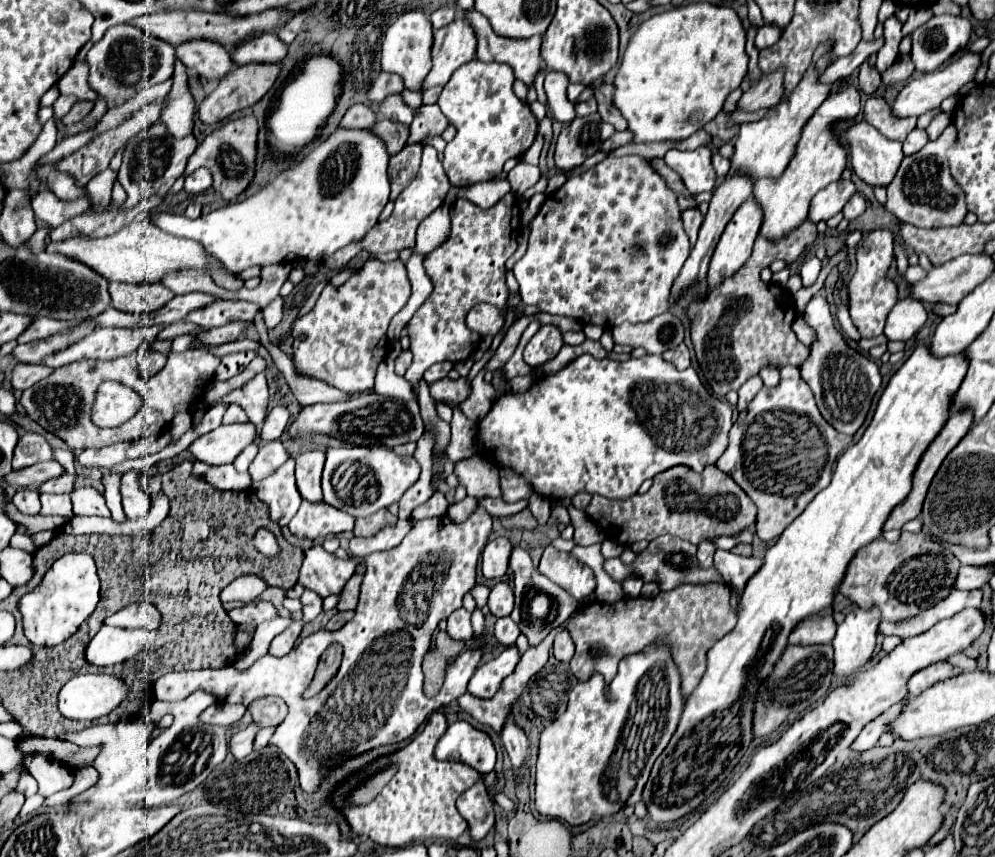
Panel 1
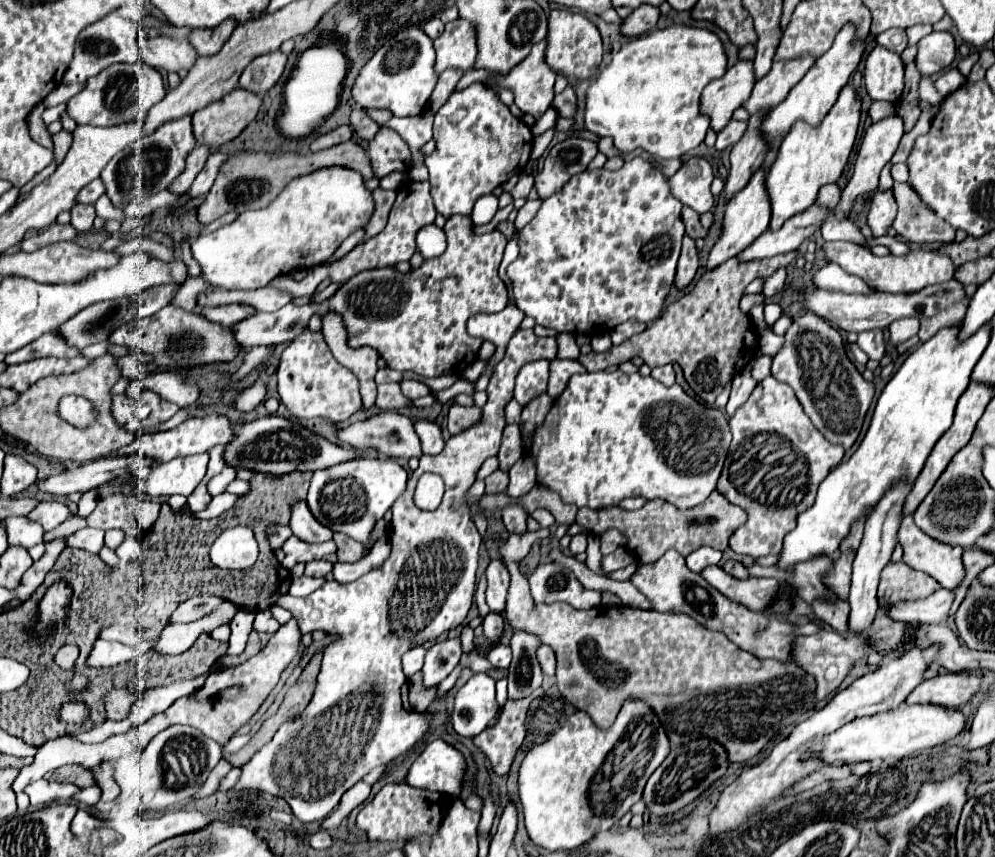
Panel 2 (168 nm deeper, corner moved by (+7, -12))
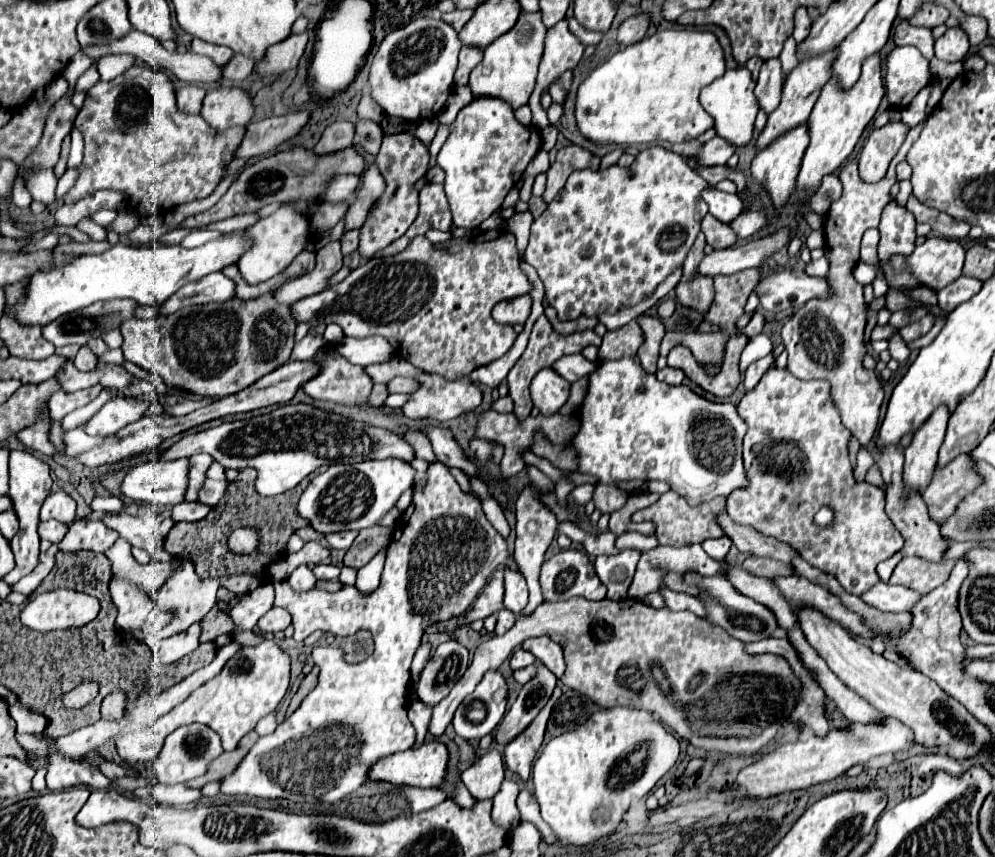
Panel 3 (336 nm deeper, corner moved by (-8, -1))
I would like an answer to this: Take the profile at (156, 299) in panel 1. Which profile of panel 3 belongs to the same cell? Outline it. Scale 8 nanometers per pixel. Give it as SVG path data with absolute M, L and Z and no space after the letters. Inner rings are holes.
M276 288L252 300L232 298L224 304L188 306L170 316L158 316L150 320L124 320L124 324L120 324L120 332L124 338L122 354L128 362L134 362L148 374L158 374L170 390L186 390L190 394L214 400L236 394L272 372L272 368L280 368L282 364L286 364L292 356L292 348L296 344L296 320L292 316L292 308L274 300L272 292L276 292Z

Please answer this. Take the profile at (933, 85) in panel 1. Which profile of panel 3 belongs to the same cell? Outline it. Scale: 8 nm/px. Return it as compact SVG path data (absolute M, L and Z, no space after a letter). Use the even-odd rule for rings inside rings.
M902 122L886 124L884 128L872 132L858 162L858 172L864 182L878 182L884 178L890 160L904 142L906 132L908 128Z

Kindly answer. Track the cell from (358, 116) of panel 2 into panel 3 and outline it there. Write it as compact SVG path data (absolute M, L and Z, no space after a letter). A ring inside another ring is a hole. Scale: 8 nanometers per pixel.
M360 120L356 124L356 144L360 144L368 154L378 154L382 144L382 128L376 122Z

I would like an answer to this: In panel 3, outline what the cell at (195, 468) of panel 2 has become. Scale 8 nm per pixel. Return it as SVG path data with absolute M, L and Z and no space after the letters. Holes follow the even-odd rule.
M152 460L132 468L120 484L120 494L152 508L178 504L186 492L188 460Z

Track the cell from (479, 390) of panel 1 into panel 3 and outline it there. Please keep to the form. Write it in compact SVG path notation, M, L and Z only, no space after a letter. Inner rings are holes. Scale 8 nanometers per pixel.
M374 384L370 396L366 398L364 404L368 404L368 406L382 406L382 402L386 400L386 396L388 396L386 386L384 386L384 384Z

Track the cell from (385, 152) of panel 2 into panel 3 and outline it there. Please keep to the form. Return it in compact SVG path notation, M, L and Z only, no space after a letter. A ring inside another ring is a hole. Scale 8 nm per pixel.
M392 134L382 140L382 148L376 156L376 164L386 180L386 190L378 198L372 214L368 214L366 222L360 228L360 244L358 252L362 260L372 260L380 250L384 250L388 244L392 244L396 238L400 238L408 226L418 216L418 190L416 182L426 174L428 170L428 148L424 142L412 138L410 134Z

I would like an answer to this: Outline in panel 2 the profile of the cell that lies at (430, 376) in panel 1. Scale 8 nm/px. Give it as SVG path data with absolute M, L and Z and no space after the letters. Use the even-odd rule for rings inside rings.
M403 379L401 381L401 391L405 397L409 399L419 399L419 397L425 397L431 393L431 387L421 383L421 381L413 381L413 379Z

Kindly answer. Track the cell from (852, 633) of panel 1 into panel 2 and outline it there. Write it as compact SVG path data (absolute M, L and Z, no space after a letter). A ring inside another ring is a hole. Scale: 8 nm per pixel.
M895 485L891 491L885 493L885 497L879 501L879 505L875 507L875 511L869 515L869 519L865 521L865 533L863 533L863 541L861 547L857 549L855 561L853 561L853 581L851 581L851 591L849 591L849 605L851 605L851 613L849 613L849 633L859 635L863 631L869 629L869 623L873 623L875 613L877 613L877 583L879 583L879 573L881 569L889 563L891 553L895 549L897 543L897 529L901 523L901 507L903 501L907 497L907 493L911 491L911 485Z

